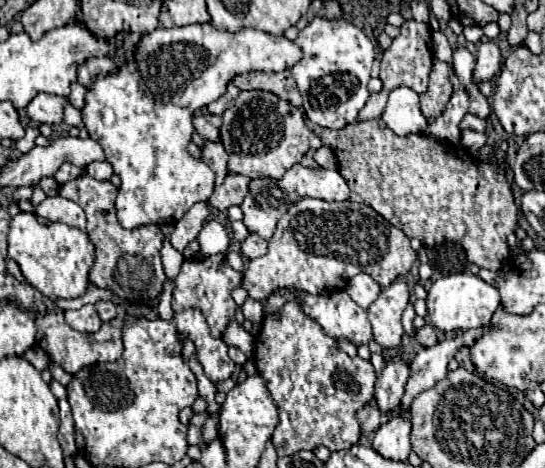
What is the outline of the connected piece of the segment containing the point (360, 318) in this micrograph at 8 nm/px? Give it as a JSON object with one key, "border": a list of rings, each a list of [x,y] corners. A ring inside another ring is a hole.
{"border":[[[287,290],[285,294],[277,296],[277,294],[271,294],[265,302],[265,314],[269,312],[275,312],[279,310],[287,300],[293,300],[301,306],[301,310],[311,316],[331,338],[347,338],[349,342],[353,342],[355,346],[357,344],[367,344],[371,340],[371,324],[367,320],[367,312],[361,308],[361,306],[355,306],[353,298],[347,294],[347,292],[331,292],[331,294],[321,294],[321,296],[309,296],[305,292],[297,292],[297,290]],[[301,296],[301,300],[297,298]]]}

